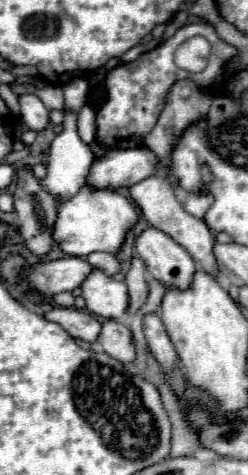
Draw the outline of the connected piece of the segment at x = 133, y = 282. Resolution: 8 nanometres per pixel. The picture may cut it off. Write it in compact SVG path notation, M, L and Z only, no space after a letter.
M132 257L130 271L126 273L124 281L128 285L128 295L130 295L128 313L136 313L148 299L148 275L144 271L144 263L140 263L138 257Z

